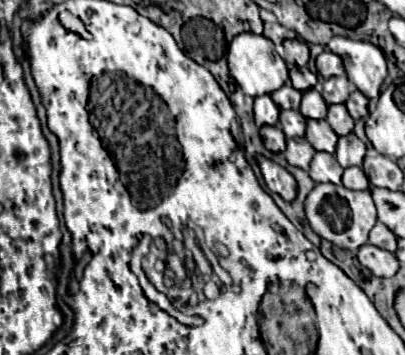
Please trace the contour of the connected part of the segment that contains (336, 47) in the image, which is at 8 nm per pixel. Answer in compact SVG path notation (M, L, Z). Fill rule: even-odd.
M333 36L333 40L327 44L327 50L343 60L347 78L369 98L369 106L373 108L379 100L381 84L387 76L387 62L381 48L371 42Z

